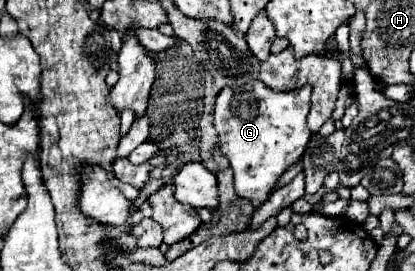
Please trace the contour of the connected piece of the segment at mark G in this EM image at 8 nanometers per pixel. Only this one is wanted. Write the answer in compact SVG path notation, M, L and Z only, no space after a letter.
M258 80L242 90L224 86L216 96L214 126L220 138L220 152L230 160L238 196L250 200L256 208L268 200L278 176L304 154L312 136L306 128L308 110L310 86L276 92Z

